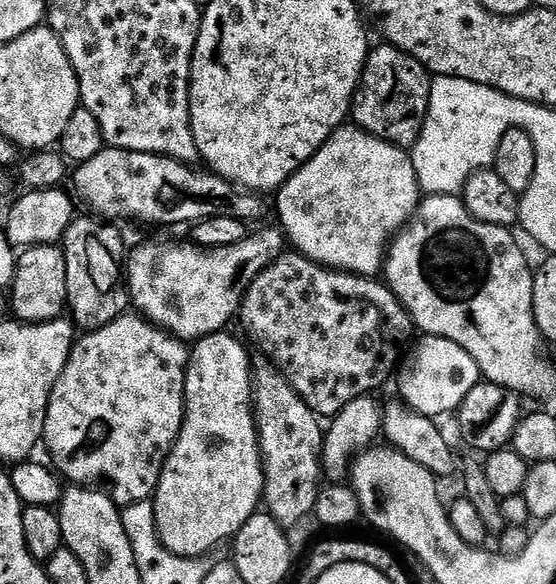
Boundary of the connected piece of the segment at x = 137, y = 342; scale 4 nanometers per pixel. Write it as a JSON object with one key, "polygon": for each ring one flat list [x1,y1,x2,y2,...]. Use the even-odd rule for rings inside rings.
{"polygon":[[133,313,134,315,119,314,111,321,110,324,104,325,102,328,83,334,81,338,75,342,73,351,70,355,70,362,68,362,58,384,51,391,50,404,46,407,46,420,44,421,44,429,42,430,42,439,44,440,44,447,50,450,51,455,55,461,58,462,57,470,61,472,67,479,70,478,75,484,78,485,90,485,94,482,93,479,101,479,104,483,110,483,113,487,112,495,115,500,122,500,124,497,128,500,143,500,146,493,143,489,149,488,152,491,157,488,157,481,159,479,159,473,162,471,162,463,168,457,173,456,173,452,176,449,176,441,178,440,178,434,182,432,182,421,184,418,184,412,186,410,186,385,185,385,185,365,187,358,187,351,183,340,173,336,169,331,153,324,149,319,143,317,141,314],[140,455,146,455,146,463,138,463,138,457],[132,461,132,467,130,471,126,469,128,463]]}

